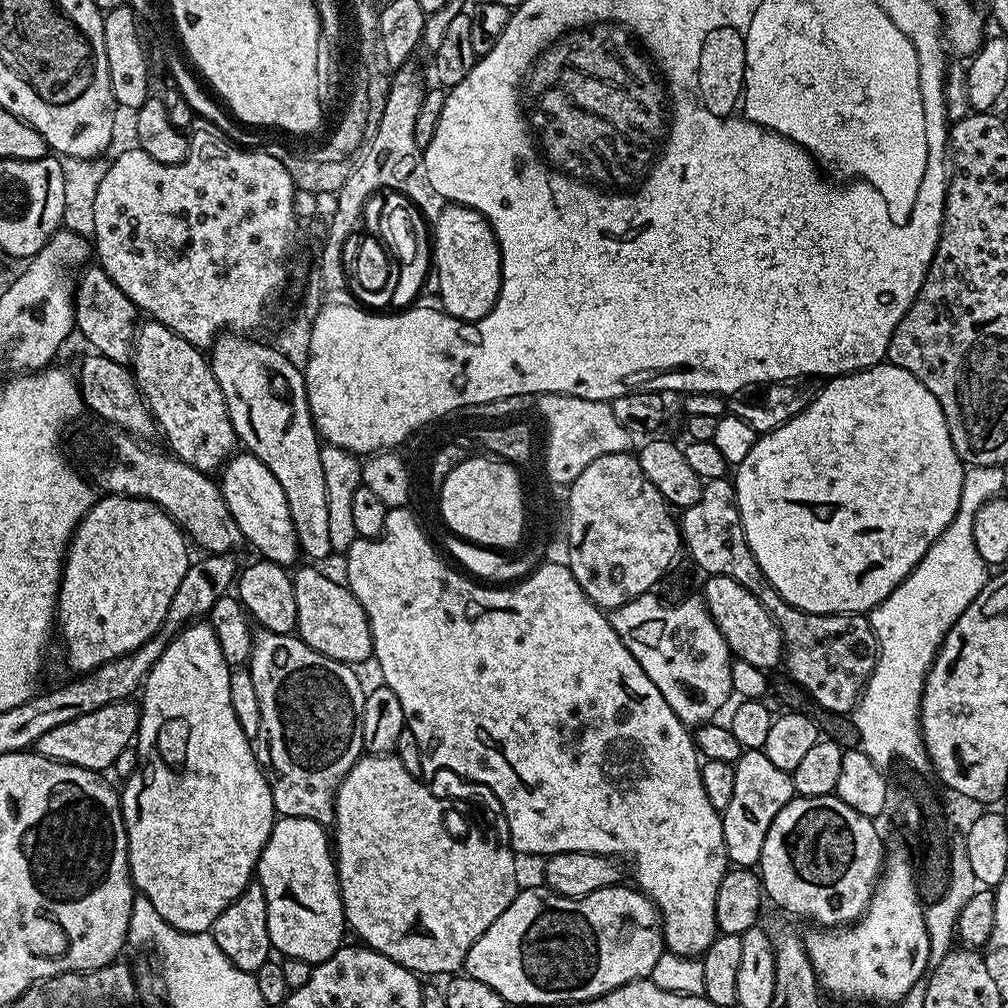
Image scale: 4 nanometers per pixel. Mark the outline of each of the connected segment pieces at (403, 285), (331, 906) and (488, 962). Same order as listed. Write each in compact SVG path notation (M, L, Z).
M398 190L389 191L385 196L387 197L383 200L380 208L378 230L376 232L395 261L398 280L396 280L396 287L392 293L391 305L400 310L409 307L415 301L413 299L423 286L427 272L429 275L432 262L432 246L427 223L425 226L415 204Z
M280 816L270 830L270 838L256 863L255 879L266 894L268 929L273 949L284 958L302 958L313 966L326 962L345 943L346 921L340 897L340 879L336 876L334 848L325 825L310 818Z
M540 886L540 889L521 887L516 893L514 902L510 902L510 906L506 906L506 910L502 910L502 914L494 918L494 922L490 922L490 930L486 930L486 934L482 934L482 938L478 938L474 946L470 946L464 959L463 975L474 978L478 982L486 982L486 986L490 986L490 990L497 992L508 1006L512 1004L572 1004L572 1006L578 1006L587 1000L596 1000L600 996L605 996L618 986L628 984L632 980L651 977L659 956L666 951L660 913L656 911L656 905L652 903L652 899L645 896L643 892L632 886L624 887L613 886L594 890L594 894L586 894L582 898L566 898L562 894L551 892L547 886Z

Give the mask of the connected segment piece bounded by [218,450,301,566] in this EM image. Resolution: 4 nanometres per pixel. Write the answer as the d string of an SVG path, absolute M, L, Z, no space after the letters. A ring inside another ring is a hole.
M247 450L237 451L219 473L218 483L226 506L234 522L238 522L238 530L242 530L245 541L249 545L252 543L265 560L285 566L295 565L301 550L294 522L290 518L290 506L286 506L286 494L282 494L278 478L266 470L264 463Z

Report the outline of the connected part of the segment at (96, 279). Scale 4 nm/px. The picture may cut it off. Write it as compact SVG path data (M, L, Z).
M93 266L85 267L84 272L74 284L74 303L76 305L75 331L84 335L84 340L89 344L93 353L110 358L119 364L128 364L132 359L132 346L136 342L138 327L138 309L122 290L113 282L103 268Z

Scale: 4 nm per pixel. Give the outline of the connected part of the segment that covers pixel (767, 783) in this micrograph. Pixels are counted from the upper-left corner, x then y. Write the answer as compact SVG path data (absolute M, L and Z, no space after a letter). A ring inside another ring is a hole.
M759 748L741 751L734 765L734 794L730 797L730 806L726 806L722 814L722 838L726 838L726 854L735 867L752 868L759 865L762 842L766 842L766 830L770 830L770 822L774 822L778 810L782 810L782 806L789 804L793 798L789 773L778 770L778 766L774 766L774 762L770 762L770 758L766 758L764 751Z

